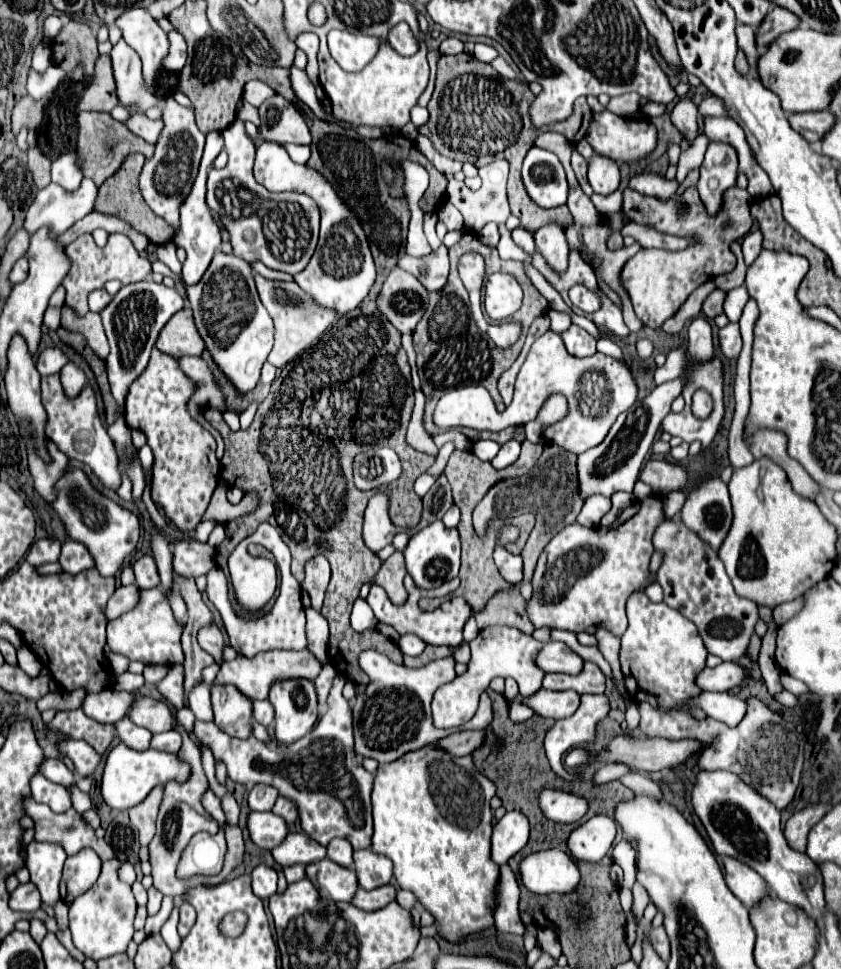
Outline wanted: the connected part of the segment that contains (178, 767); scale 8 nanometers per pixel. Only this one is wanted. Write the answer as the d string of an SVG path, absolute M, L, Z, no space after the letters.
M118 743L110 749L102 773L102 783L100 783L100 793L106 805L112 809L132 809L140 801L144 801L146 793L154 789L154 785L166 785L170 779L186 781L188 777L188 765L178 761L176 755L166 753L166 751L156 751L156 749L146 749L146 751L134 751L126 749L126 745Z

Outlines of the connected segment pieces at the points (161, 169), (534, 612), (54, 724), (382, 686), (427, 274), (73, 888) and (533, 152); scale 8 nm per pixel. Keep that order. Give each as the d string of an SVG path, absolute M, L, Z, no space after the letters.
M172 97L164 99L162 121L164 129L160 131L160 137L154 145L154 155L146 159L140 173L140 191L148 207L178 231L178 205L182 205L182 199L186 197L186 193L190 193L190 185L194 183L194 177L198 173L198 161L202 159L206 135L196 127L194 109L178 105Z
M648 497L626 507L612 529L588 529L572 523L556 533L538 557L532 575L534 593L526 603L526 613L534 629L554 627L572 633L594 633L598 627L608 625L608 631L620 637L628 625L626 599L636 589L644 589L654 581L654 575L648 573L648 565L654 553L652 535L660 521L664 521L662 499Z
M82 709L56 713L56 717L48 723L50 729L58 731L60 735L68 739L82 739L88 745L94 747L96 753L108 751L112 739L114 739L114 727L102 725L82 713Z
M366 649L360 653L360 667L370 677L370 683L364 693L360 693L352 703L354 715L354 751L362 757L372 757L380 765L390 763L406 755L408 751L416 751L426 747L428 743L438 741L438 737L446 737L456 729L436 729L432 725L430 701L434 691L452 681L454 659L438 659L426 667L410 669L404 665L396 665L386 655L380 655L374 649Z
M438 249L432 251L426 257L410 257L404 255L398 263L400 269L412 273L414 277L418 277L418 281L428 289L428 291L440 291L446 285L446 277L448 277L448 251Z
M82 849L80 853L66 859L62 881L60 881L60 897L66 905L70 905L78 895L88 891L98 875L102 861L96 857L94 849Z
M532 147L522 165L522 183L528 197L542 209L554 209L566 203L568 183L564 167L550 151Z

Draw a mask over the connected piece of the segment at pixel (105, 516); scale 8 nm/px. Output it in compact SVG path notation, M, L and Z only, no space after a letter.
M70 469L66 477L58 483L58 501L54 501L54 511L66 525L68 537L80 541L88 547L96 561L96 569L106 577L116 577L126 555L130 555L140 537L140 521L134 513L122 509L118 503L110 501L98 493L88 481L86 473L80 469Z

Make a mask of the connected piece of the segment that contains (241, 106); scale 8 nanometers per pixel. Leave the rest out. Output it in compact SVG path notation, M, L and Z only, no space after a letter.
M240 99L240 101L238 101L236 117L238 117L238 119L242 119L242 121L252 121L252 123L256 123L256 125L258 125L258 121L260 121L256 107L252 107L252 105L250 105L250 103L246 103L244 99Z

